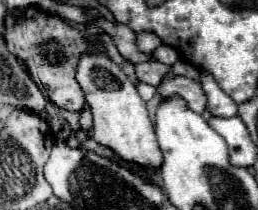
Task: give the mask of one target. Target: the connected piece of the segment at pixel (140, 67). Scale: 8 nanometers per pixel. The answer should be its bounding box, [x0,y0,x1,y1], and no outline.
[135,60,169,86]

